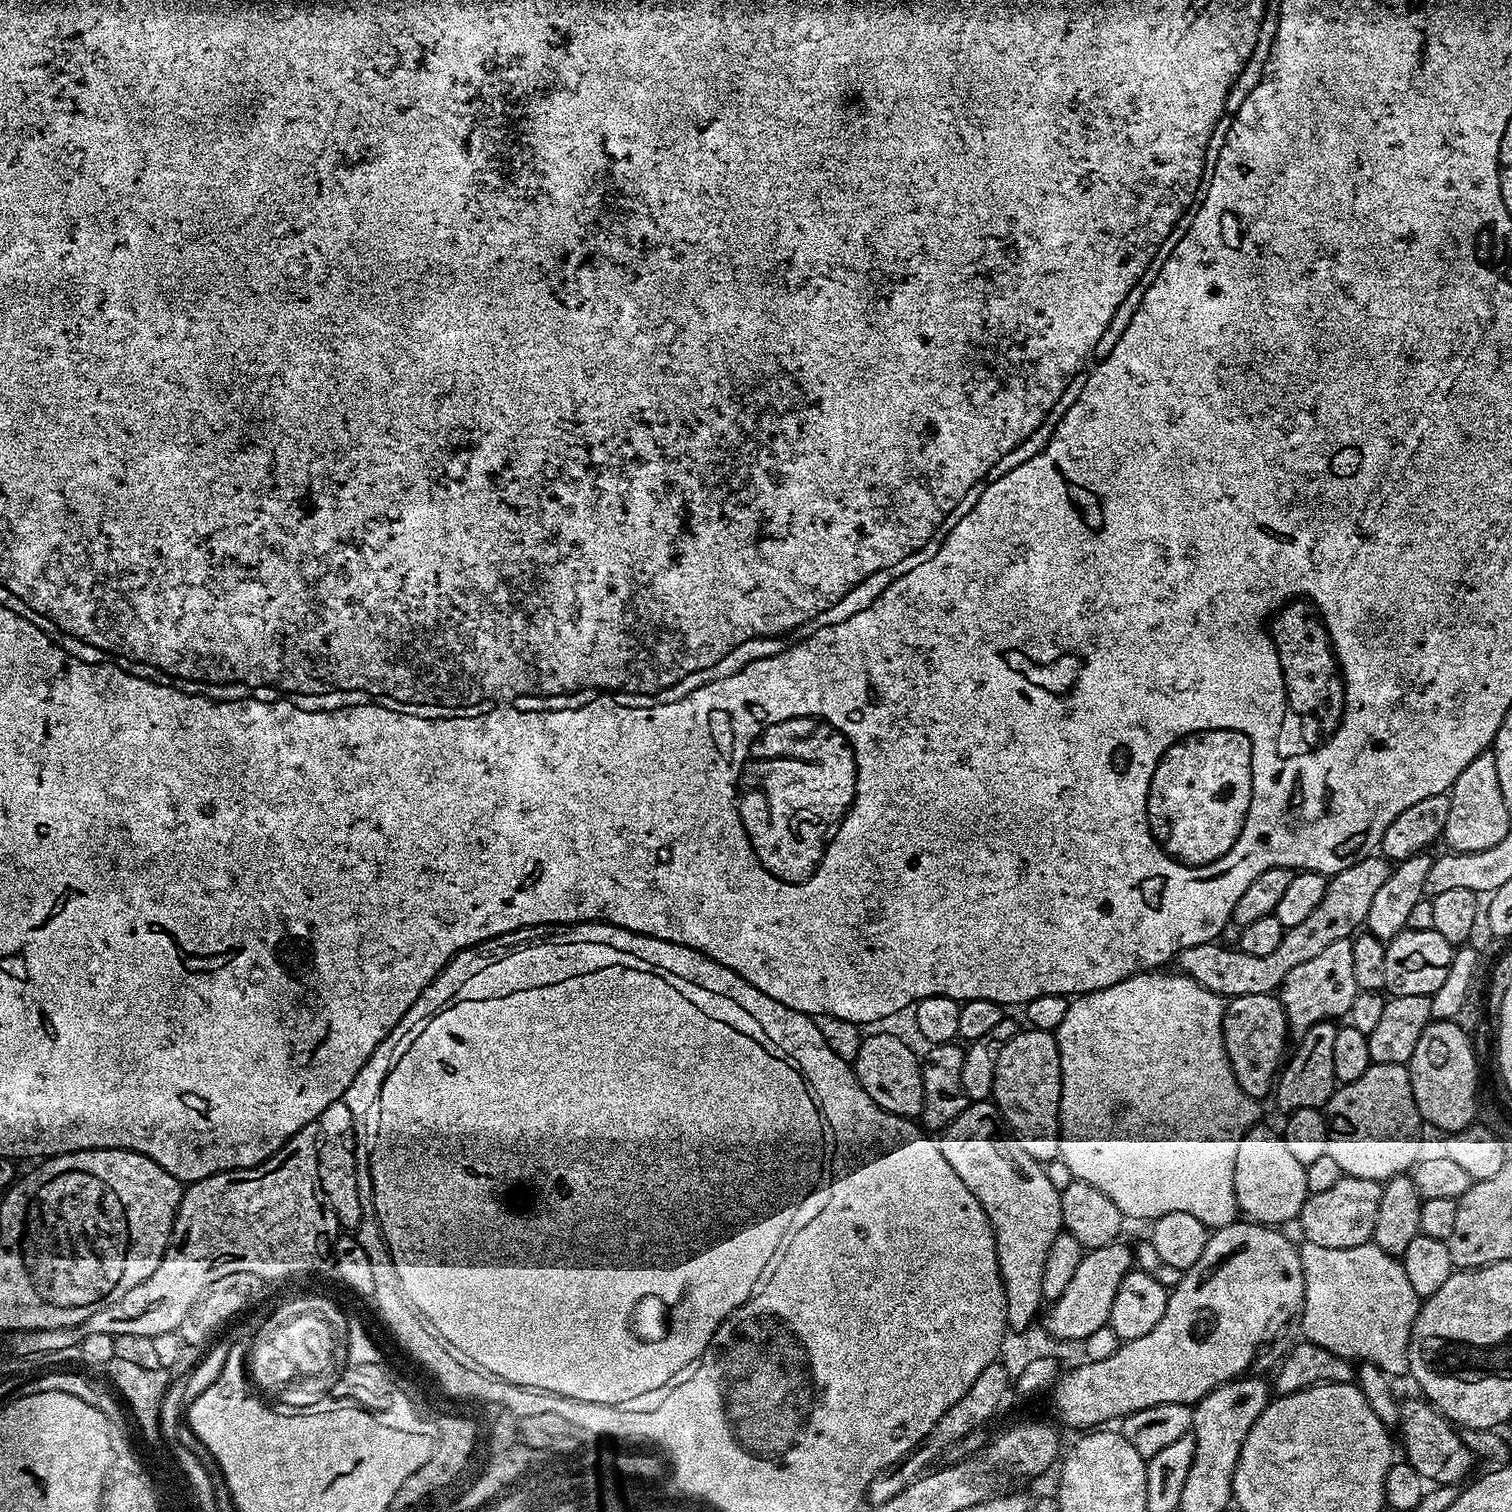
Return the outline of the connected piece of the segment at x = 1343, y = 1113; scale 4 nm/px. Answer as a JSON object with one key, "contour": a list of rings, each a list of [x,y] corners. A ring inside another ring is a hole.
{"contour":[[[1369,1064],[1362,1078],[1340,1084],[1322,1111],[1328,1124],[1327,1155],[1338,1162],[1345,1176],[1387,1182],[1416,1163],[1422,1121],[1405,1065]]]}

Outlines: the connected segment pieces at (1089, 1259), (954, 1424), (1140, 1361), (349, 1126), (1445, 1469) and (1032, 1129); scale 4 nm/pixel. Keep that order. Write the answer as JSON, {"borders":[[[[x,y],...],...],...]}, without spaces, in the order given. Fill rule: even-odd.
{"borders":[[[[1124,1242],[1085,1251],[1082,1262],[1078,1262],[1074,1279],[1068,1283],[1066,1290],[1062,1290],[1057,1300],[1051,1301],[1049,1308],[1052,1309],[1043,1313],[1042,1324],[1044,1320],[1045,1330],[1060,1340],[1083,1342],[1087,1336],[1094,1334],[1094,1330],[1105,1327],[1114,1306],[1114,1294],[1118,1294],[1122,1278],[1126,1278],[1126,1274],[1133,1271],[1133,1268],[1133,1249],[1127,1248]]],[[[1003,1362],[986,1366],[986,1370],[982,1370],[982,1374],[978,1374],[978,1378],[975,1378],[974,1386],[970,1386],[970,1390],[966,1390],[966,1394],[962,1394],[962,1398],[958,1398],[958,1402],[954,1402],[954,1406],[950,1406],[950,1410],[946,1410],[946,1414],[942,1414],[942,1418],[938,1418],[938,1422],[933,1426],[930,1430],[930,1434],[922,1441],[919,1447],[917,1447],[899,1467],[892,1470],[897,1470],[897,1472],[889,1471],[875,1481],[875,1499],[877,1501],[887,1500],[889,1496],[901,1492],[905,1486],[912,1483],[917,1476],[921,1475],[921,1473],[931,1465],[928,1463],[930,1463],[935,1456],[936,1459],[943,1457],[944,1452],[951,1444],[958,1442],[966,1434],[981,1429],[984,1426],[982,1424],[999,1410],[1000,1403],[1003,1402],[1004,1395],[1007,1394],[1008,1388],[1010,1392],[1010,1376],[1008,1380],[1007,1366],[1004,1365]]],[[[1237,1222],[1228,1224],[1224,1228],[1215,1229],[1208,1237],[1206,1250],[1202,1250],[1202,1258],[1198,1258],[1198,1262],[1194,1262],[1194,1266],[1187,1268],[1176,1283],[1175,1288],[1169,1291],[1166,1314],[1162,1314],[1162,1322],[1158,1322],[1158,1326],[1154,1326],[1154,1330],[1150,1330],[1150,1334],[1142,1334],[1142,1338],[1123,1341],[1120,1349],[1114,1354],[1110,1354],[1110,1358],[1102,1358],[1102,1362],[1094,1362],[1093,1360],[1080,1362],[1077,1368],[1072,1368],[1069,1372],[1061,1371],[1059,1373],[1056,1383],[1050,1389],[1052,1408],[1056,1411],[1057,1418],[1062,1423],[1069,1424],[1072,1428],[1092,1430],[1097,1426],[1107,1425],[1104,1424],[1107,1420],[1117,1419],[1116,1421],[1119,1421],[1121,1418],[1129,1416],[1131,1412],[1146,1410],[1150,1406],[1162,1406],[1163,1404],[1192,1406],[1207,1392],[1213,1392],[1219,1384],[1225,1384],[1227,1380],[1243,1377],[1249,1370],[1256,1374],[1264,1374],[1267,1368],[1269,1370],[1275,1369],[1278,1361],[1287,1353],[1290,1347],[1288,1335],[1295,1328],[1297,1331],[1304,1314],[1304,1271],[1300,1261],[1300,1250],[1295,1243],[1292,1245],[1280,1232],[1283,1231],[1255,1222]]],[[[335,1100],[326,1106],[318,1121],[321,1141],[318,1160],[318,1178],[322,1182],[323,1193],[327,1202],[335,1212],[341,1229],[352,1232],[362,1226],[364,1213],[362,1212],[362,1189],[360,1189],[360,1173],[356,1164],[356,1132],[352,1108],[344,1100]]],[[[1417,1398],[1400,1404],[1399,1432],[1400,1440],[1404,1443],[1403,1459],[1410,1466],[1414,1466],[1414,1470],[1418,1470],[1424,1481],[1436,1486],[1459,1485],[1460,1479],[1471,1470],[1474,1457],[1472,1451],[1464,1444],[1463,1435],[1427,1400]]],[[[1029,1027],[999,1045],[991,1099],[1030,1158],[1047,1162],[1060,1155],[1060,1051],[1055,1035]]]]}

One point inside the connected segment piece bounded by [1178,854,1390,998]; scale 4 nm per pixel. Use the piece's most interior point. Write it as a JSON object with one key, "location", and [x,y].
{"location":[1348,895]}

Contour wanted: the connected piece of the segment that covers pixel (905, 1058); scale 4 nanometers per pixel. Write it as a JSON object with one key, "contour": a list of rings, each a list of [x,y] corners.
{"contour":[[[871,1033],[863,1037],[854,1061],[854,1071],[862,1090],[866,1090],[866,1094],[870,1094],[870,1098],[874,1098],[874,1102],[882,1110],[893,1112],[895,1116],[916,1118],[922,1110],[922,1098],[924,1097],[921,1063],[922,1061],[915,1056],[914,1050],[899,1036],[894,1033]]]}

